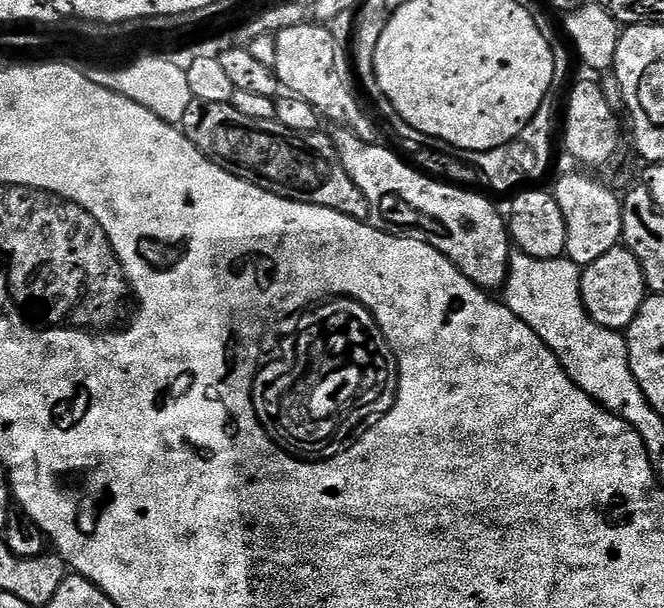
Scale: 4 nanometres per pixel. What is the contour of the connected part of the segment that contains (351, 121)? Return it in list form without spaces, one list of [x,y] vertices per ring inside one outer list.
[[[305,22],[276,33],[275,38],[278,58],[274,71],[280,79],[281,89],[298,98],[306,98],[306,102],[317,108],[325,121],[333,120],[333,125],[349,128],[363,140],[372,140],[372,124],[364,117],[356,101],[358,88],[354,83],[349,53],[336,45],[331,27],[320,22]]]

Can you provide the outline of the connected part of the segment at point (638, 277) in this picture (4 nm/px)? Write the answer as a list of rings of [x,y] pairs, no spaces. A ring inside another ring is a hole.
[[[623,246],[606,250],[602,258],[583,265],[580,273],[580,293],[590,318],[594,318],[598,326],[627,330],[646,299],[646,285],[638,258],[634,258],[632,251]]]

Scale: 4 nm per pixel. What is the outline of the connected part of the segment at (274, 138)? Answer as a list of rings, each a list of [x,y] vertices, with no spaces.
[[[193,100],[190,110],[186,110],[182,131],[204,156],[209,156],[230,174],[262,190],[287,200],[338,210],[338,214],[346,214],[355,220],[369,219],[366,194],[362,194],[362,190],[354,186],[354,178],[346,174],[346,166],[342,166],[342,158],[338,158],[338,150],[327,131],[286,130],[286,126],[277,120],[246,118],[246,114],[238,114],[238,110],[234,110],[232,103],[201,100]]]

